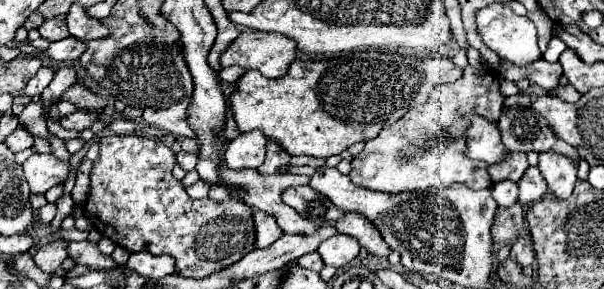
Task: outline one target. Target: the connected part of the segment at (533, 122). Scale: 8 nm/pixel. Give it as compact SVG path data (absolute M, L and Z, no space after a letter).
M519 92L519 94L515 94L515 96L509 96L509 98L503 102L503 114L501 114L499 122L497 122L497 128L499 128L499 132L501 132L501 140L503 140L505 148L507 148L507 150L519 150L519 152L559 150L559 154L567 154L567 156L577 164L577 158L579 158L577 150L575 150L571 144L563 142L563 140L551 130L551 126L547 126L547 120L533 110L531 104L533 104L533 100L531 100L531 94L527 94L527 92Z

